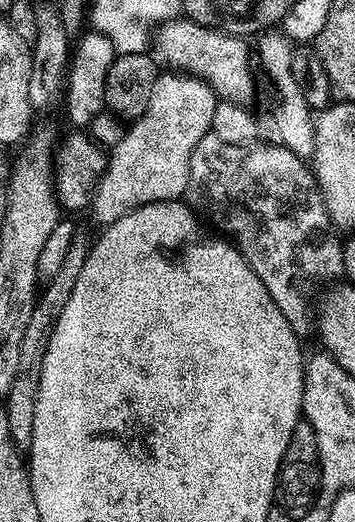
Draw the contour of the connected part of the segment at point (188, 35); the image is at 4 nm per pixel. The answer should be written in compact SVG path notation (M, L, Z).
M179 17L169 19L157 28L152 39L152 51L163 64L166 62L170 66L167 68L201 79L219 100L246 105L254 95L254 75L250 72L252 51L246 48L246 43L245 38L221 29L201 27L199 23Z

